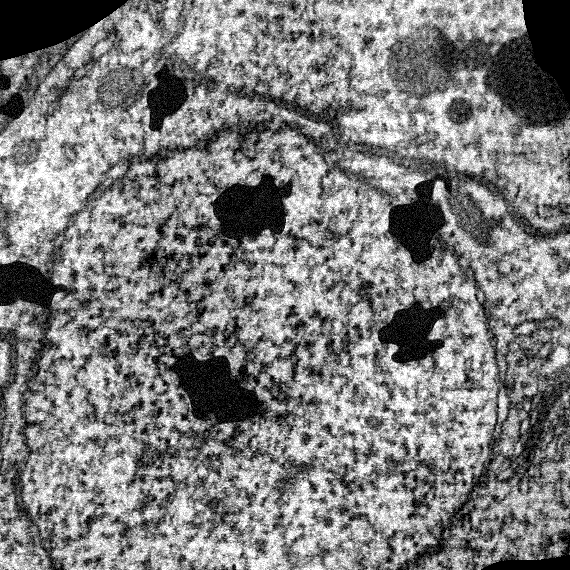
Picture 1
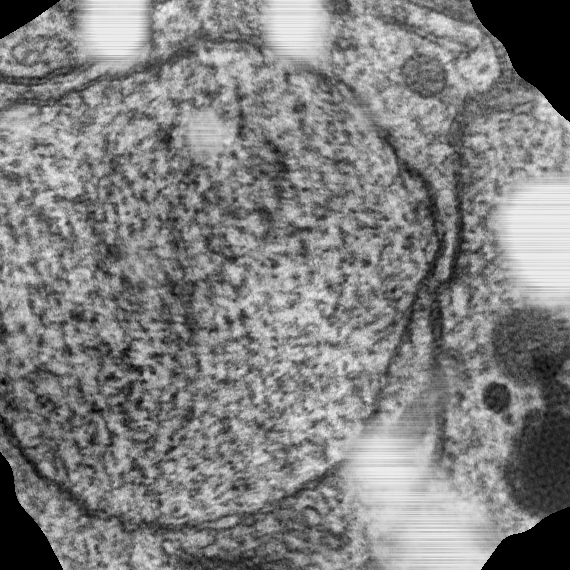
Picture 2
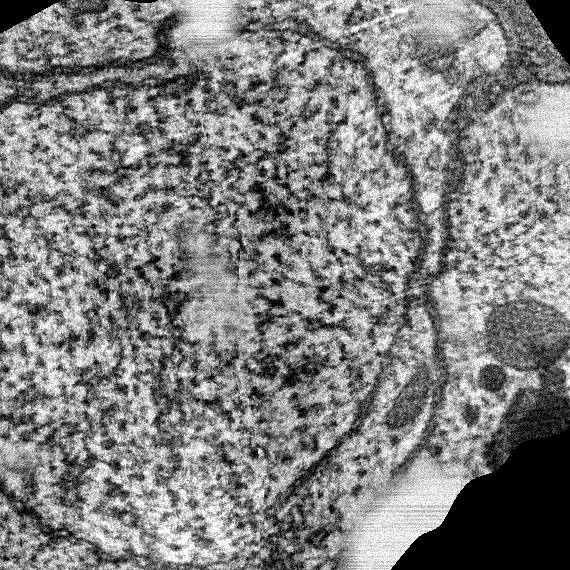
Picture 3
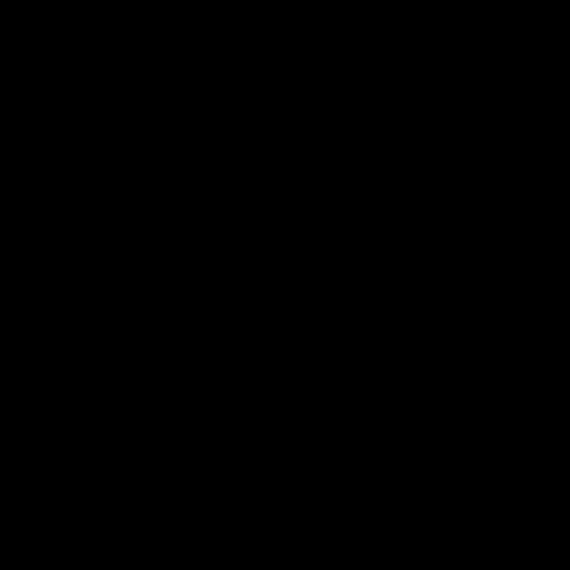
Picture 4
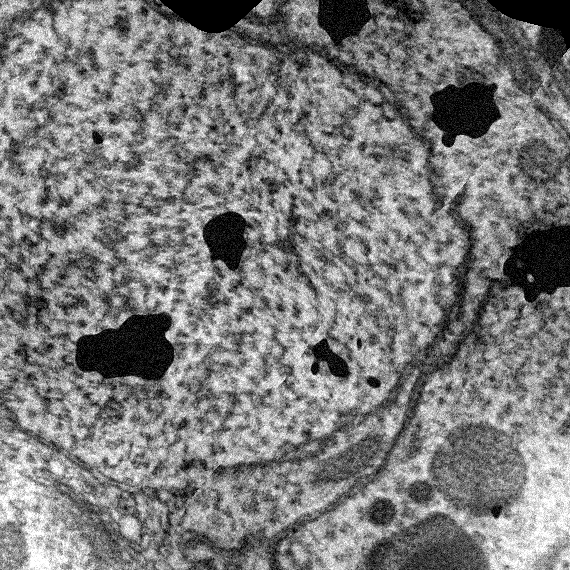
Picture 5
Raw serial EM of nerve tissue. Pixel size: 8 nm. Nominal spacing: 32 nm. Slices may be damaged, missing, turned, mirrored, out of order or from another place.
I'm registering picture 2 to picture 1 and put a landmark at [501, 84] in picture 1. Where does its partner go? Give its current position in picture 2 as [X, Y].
[536, 430]

